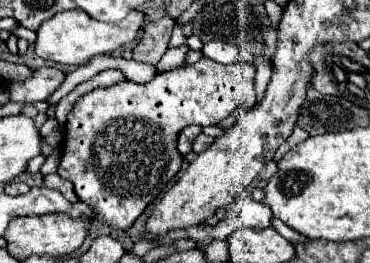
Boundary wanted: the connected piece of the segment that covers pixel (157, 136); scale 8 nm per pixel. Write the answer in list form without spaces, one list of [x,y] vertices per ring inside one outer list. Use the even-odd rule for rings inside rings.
[[[202,57],[194,65],[182,65],[172,71],[156,73],[156,77],[144,85],[132,81],[120,81],[110,87],[94,89],[82,95],[66,119],[66,131],[60,147],[58,175],[72,181],[80,201],[96,211],[96,219],[116,229],[128,229],[150,201],[166,187],[166,183],[180,171],[182,155],[176,149],[178,135],[192,123],[218,125],[232,113],[232,107],[254,103],[254,75],[256,69],[244,63],[220,65],[208,57]]]

